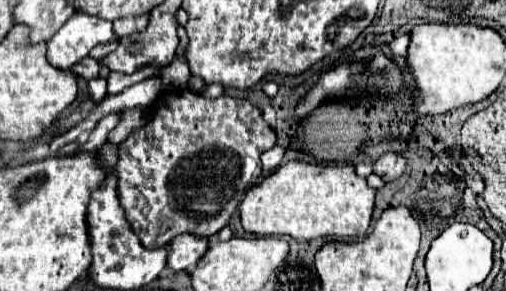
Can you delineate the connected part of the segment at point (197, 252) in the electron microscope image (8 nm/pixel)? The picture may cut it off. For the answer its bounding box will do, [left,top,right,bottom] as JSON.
[168,233,210,271]

